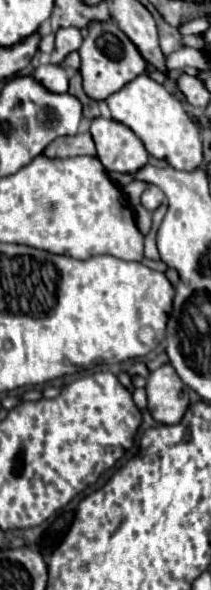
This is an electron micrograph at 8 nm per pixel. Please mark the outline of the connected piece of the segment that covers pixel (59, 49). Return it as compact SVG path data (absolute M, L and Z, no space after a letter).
M60 28L56 32L56 48L50 54L50 64L62 64L64 58L78 50L82 44L82 32L78 28Z

